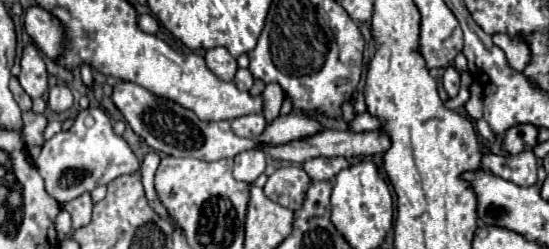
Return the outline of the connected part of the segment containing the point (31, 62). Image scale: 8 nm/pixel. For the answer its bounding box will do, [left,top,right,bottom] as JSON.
[18,47,48,99]

